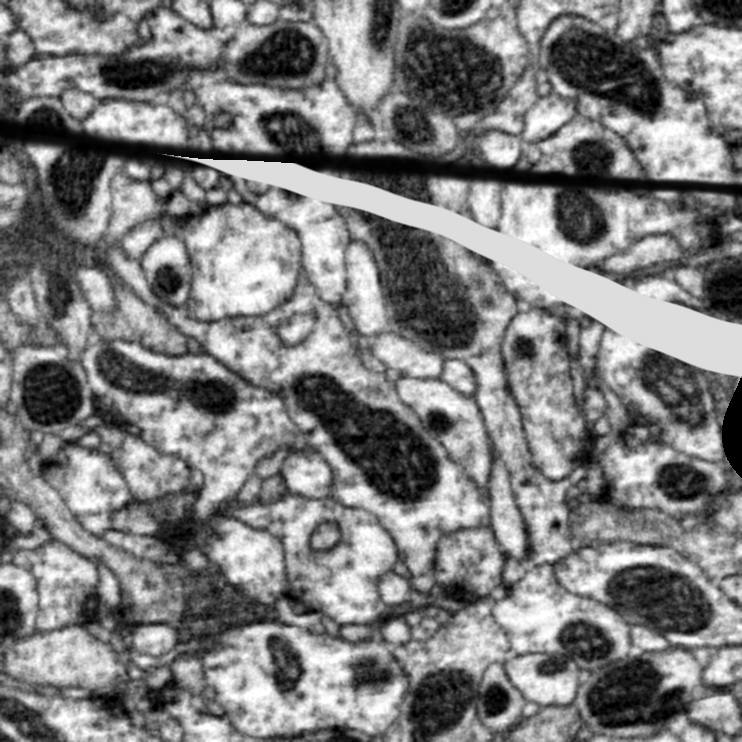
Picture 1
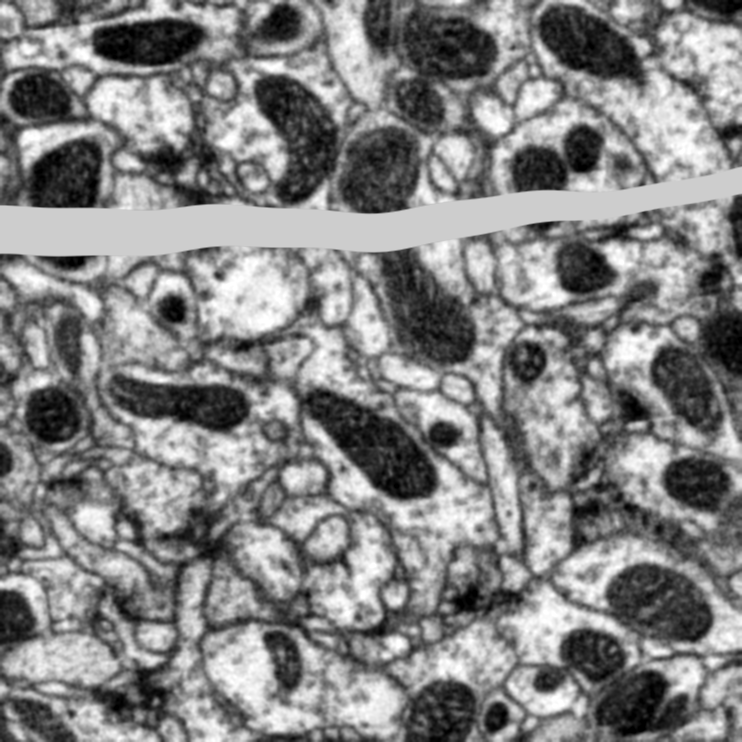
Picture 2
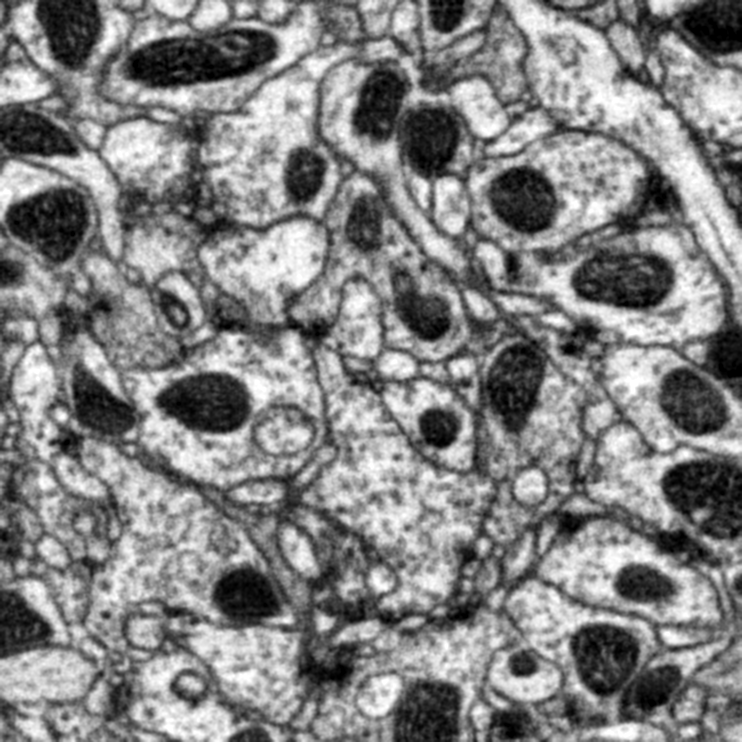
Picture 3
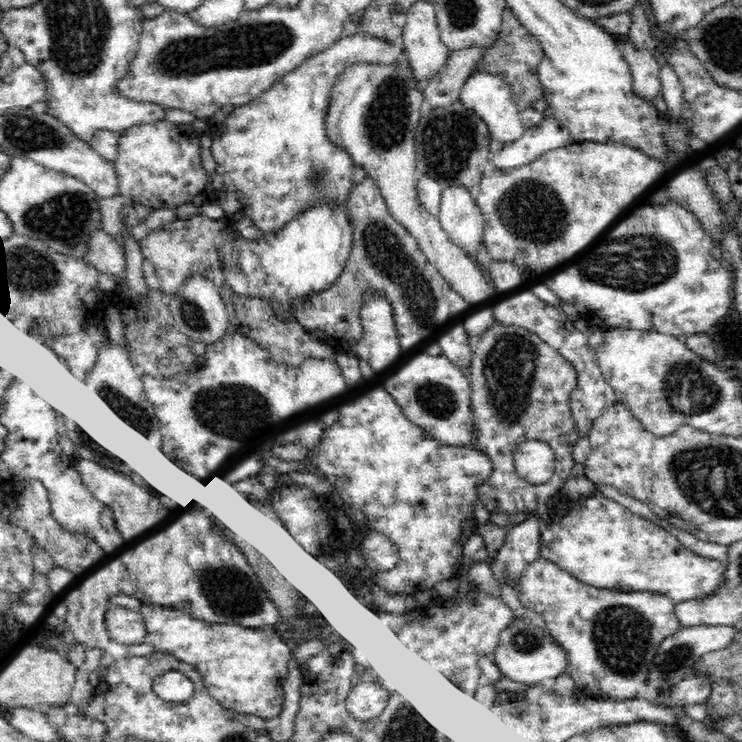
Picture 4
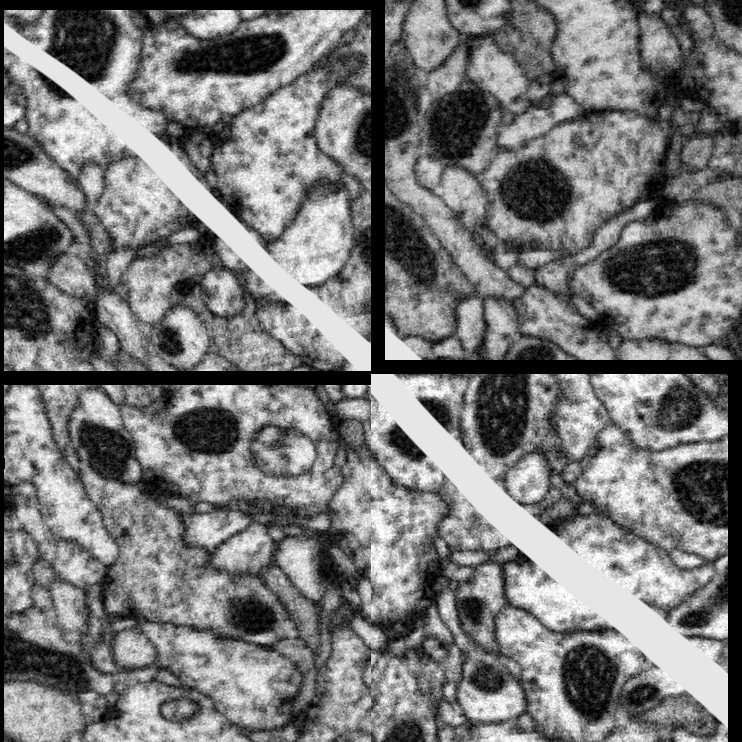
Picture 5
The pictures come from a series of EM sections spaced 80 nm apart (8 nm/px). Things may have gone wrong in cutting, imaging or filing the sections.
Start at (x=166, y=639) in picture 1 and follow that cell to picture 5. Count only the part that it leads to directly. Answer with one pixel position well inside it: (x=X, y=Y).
(x=132, y=647)

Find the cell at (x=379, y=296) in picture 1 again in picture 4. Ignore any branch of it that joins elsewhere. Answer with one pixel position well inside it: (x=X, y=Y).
(x=380, y=349)

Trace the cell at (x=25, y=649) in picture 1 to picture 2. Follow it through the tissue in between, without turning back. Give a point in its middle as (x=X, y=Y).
(x=77, y=658)

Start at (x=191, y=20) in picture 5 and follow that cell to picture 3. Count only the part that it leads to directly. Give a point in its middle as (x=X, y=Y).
(x=212, y=13)

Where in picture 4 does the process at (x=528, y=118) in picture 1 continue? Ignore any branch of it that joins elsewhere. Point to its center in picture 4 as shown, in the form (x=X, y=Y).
(x=552, y=134)

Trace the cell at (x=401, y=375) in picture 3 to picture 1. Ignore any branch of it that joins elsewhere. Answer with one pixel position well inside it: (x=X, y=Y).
(x=395, y=352)

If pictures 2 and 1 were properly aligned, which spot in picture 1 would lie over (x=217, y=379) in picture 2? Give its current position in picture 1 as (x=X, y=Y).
(x=212, y=368)

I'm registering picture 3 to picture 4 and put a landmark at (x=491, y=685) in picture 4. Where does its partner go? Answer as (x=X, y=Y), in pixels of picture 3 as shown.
(x=481, y=708)

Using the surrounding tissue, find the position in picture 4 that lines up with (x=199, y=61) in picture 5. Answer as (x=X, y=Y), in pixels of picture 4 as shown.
(x=200, y=54)

